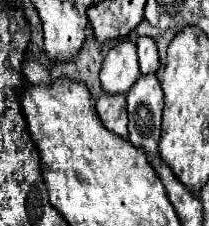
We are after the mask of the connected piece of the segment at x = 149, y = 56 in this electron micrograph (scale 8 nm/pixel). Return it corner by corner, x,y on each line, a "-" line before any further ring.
138,38
138,60
140,60
140,72
142,74
156,74
160,68
158,50
152,38

